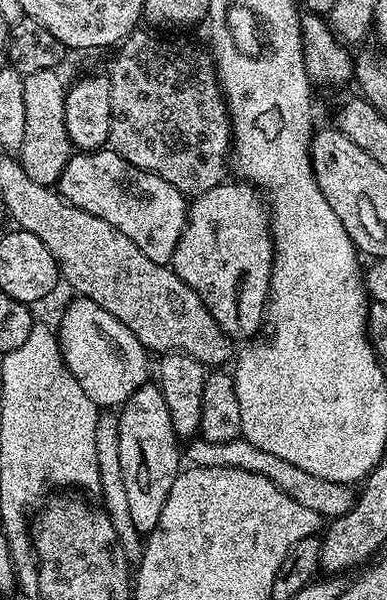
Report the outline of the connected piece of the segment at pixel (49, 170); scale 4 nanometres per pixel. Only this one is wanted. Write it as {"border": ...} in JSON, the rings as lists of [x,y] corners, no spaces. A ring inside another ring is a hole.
{"border":[[[58,69],[23,75],[25,84],[25,144],[17,157],[36,184],[54,187],[73,153],[69,119],[65,116],[67,86]]]}

